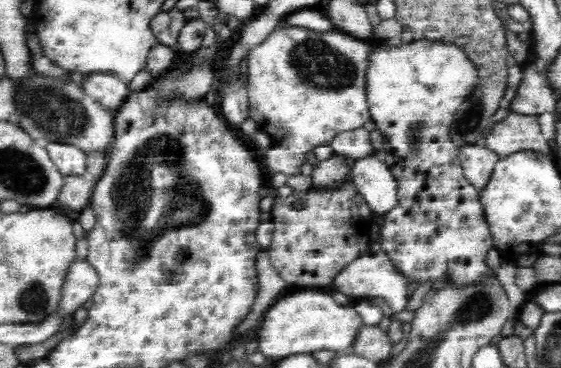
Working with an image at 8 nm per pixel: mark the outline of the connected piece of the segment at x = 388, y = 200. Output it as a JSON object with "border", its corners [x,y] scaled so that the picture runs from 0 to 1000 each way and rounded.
{"border":[[[677,424],[638,432],[629,486],[670,592],[684,592],[713,554],[706,481]]]}

